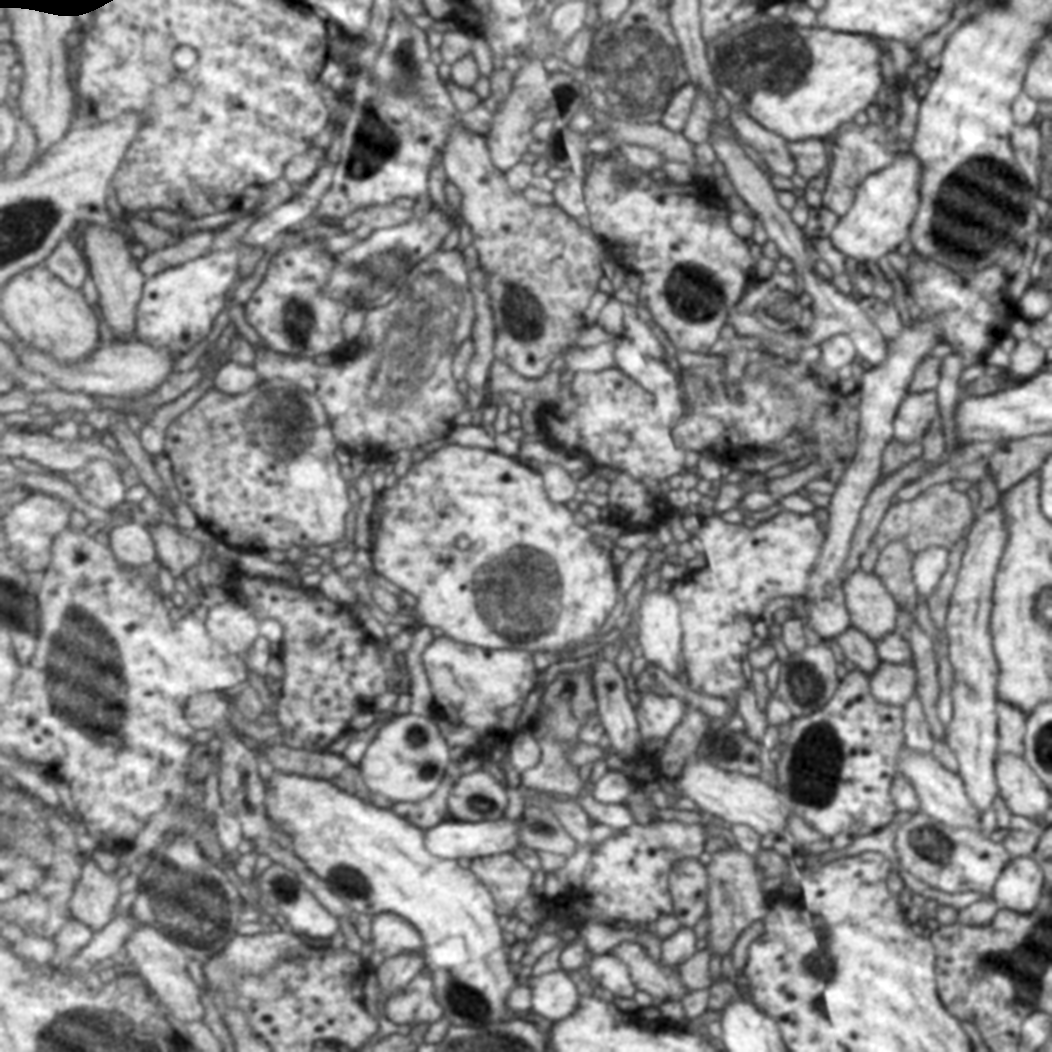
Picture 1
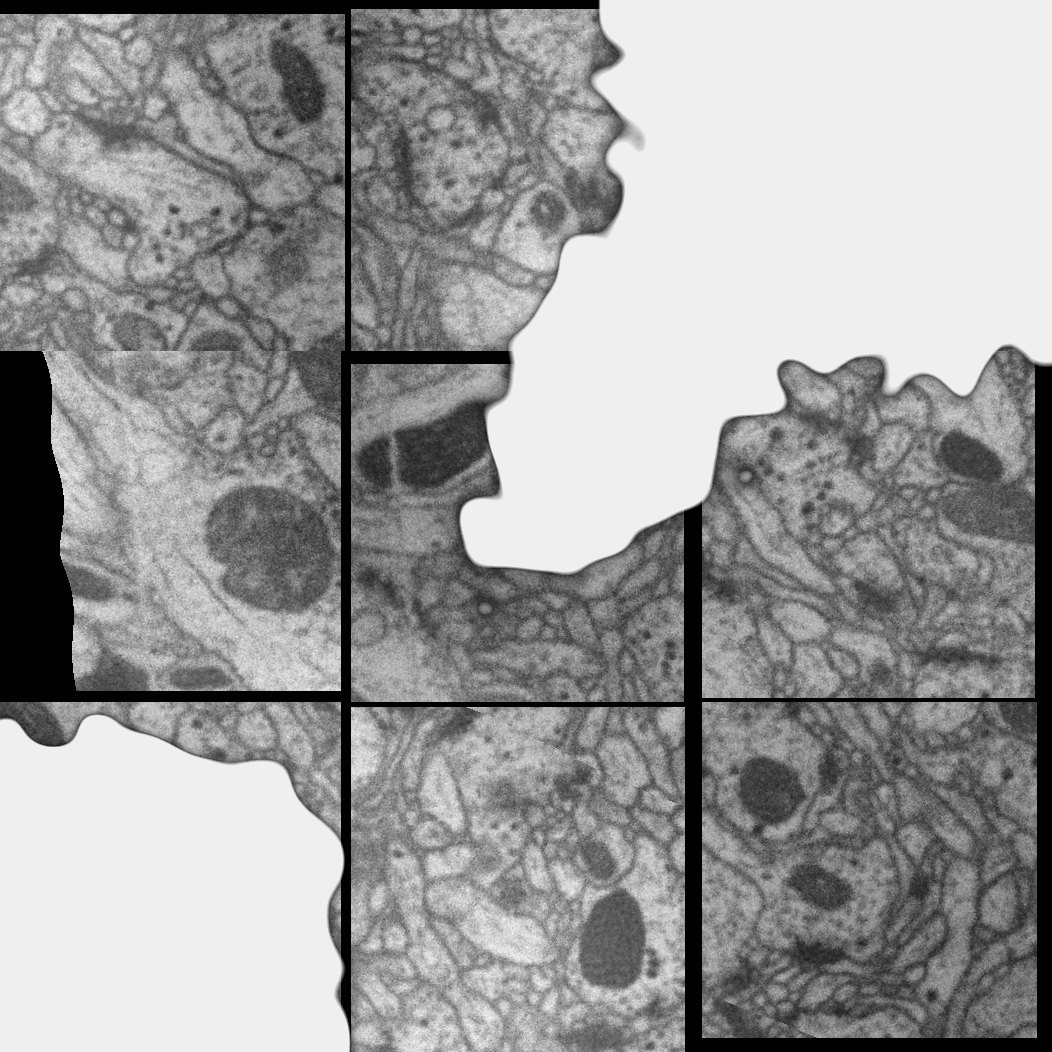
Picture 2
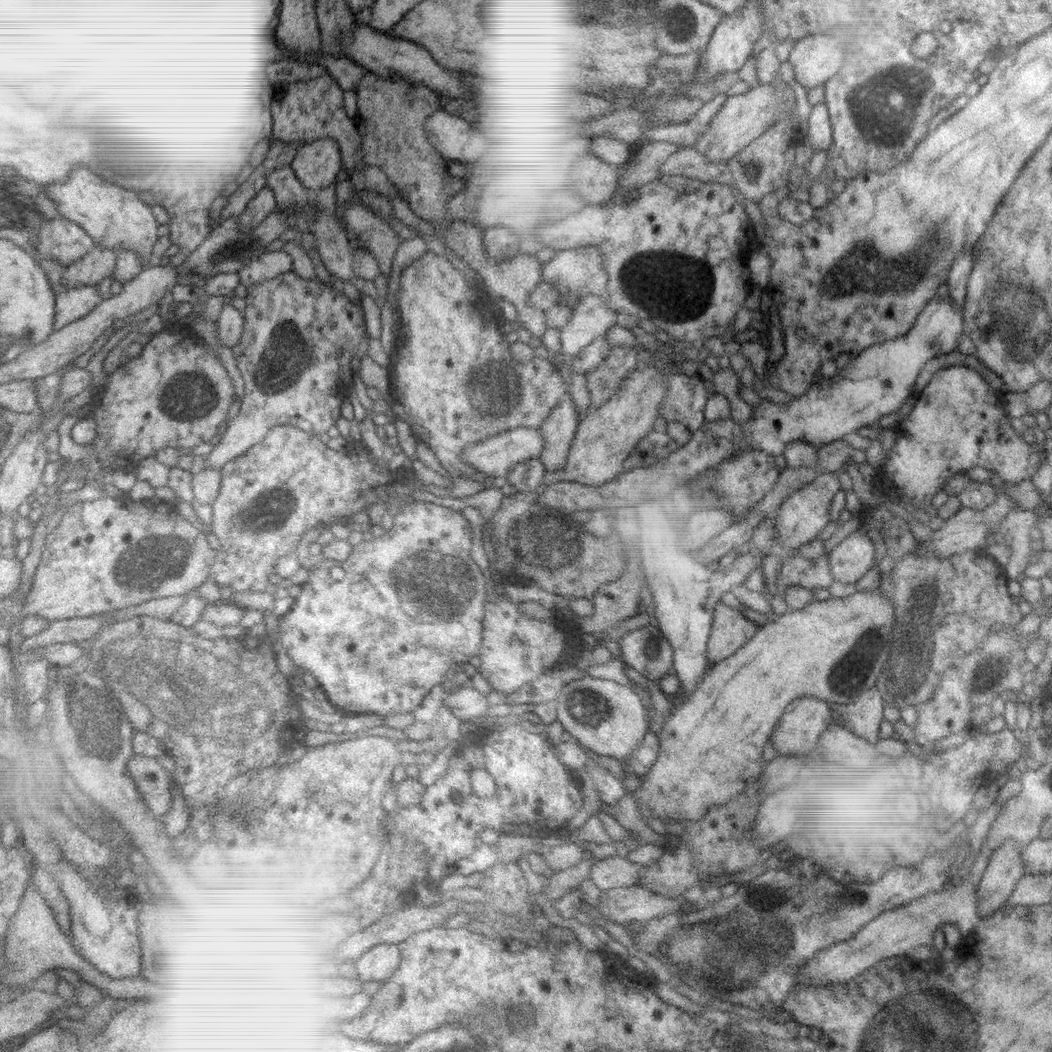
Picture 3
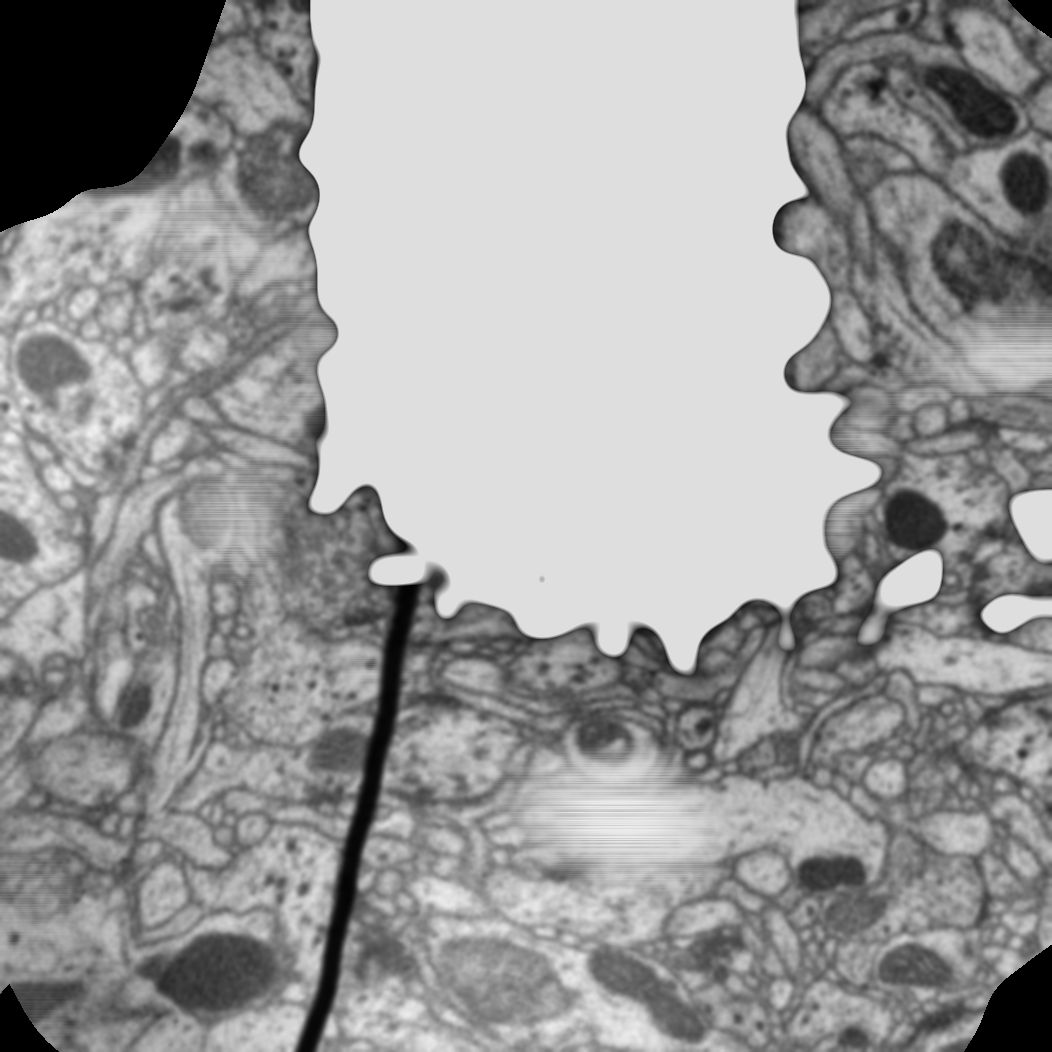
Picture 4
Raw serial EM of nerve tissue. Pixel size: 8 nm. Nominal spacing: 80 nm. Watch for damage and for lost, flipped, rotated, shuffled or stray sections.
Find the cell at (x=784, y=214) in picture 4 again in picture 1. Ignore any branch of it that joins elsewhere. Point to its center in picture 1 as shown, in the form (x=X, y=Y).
(x=937, y=518)

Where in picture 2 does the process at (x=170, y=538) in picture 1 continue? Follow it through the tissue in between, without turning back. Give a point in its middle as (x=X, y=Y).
(x=295, y=739)

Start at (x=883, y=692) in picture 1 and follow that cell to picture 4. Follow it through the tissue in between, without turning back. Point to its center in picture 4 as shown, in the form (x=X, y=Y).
(x=930, y=422)

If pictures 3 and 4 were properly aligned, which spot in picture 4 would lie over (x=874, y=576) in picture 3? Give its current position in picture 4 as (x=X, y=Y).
(x=885, y=815)

